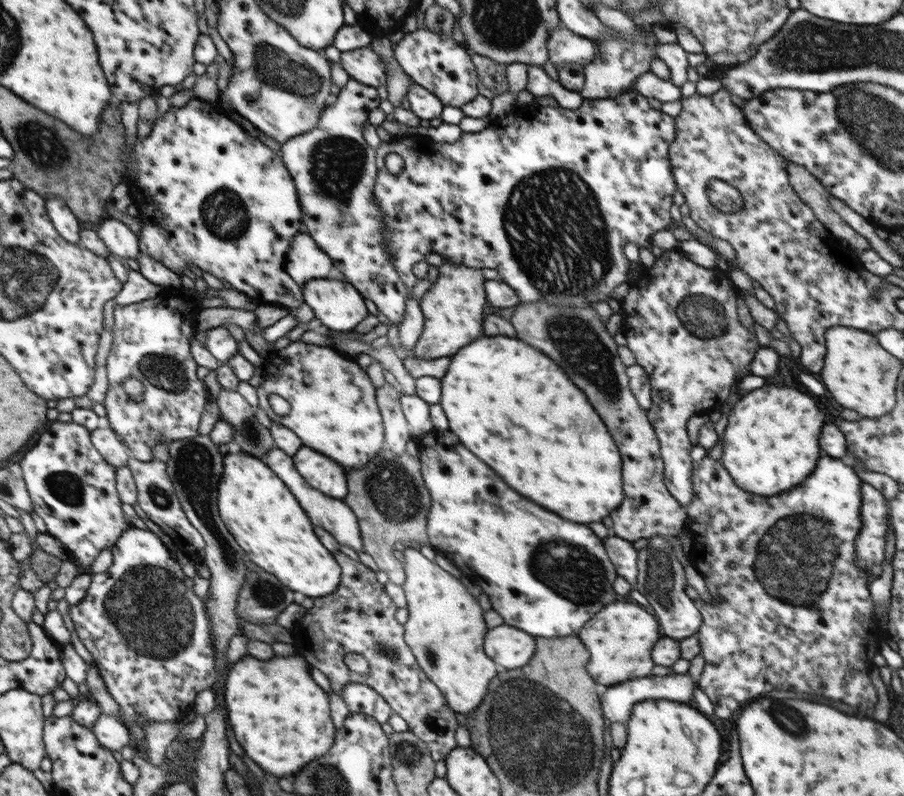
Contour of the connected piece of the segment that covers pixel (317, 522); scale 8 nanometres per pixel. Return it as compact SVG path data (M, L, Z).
M273 448L270 452L267 452L264 462L268 464L268 466L280 476L280 480L290 488L290 492L296 496L296 500L300 502L300 506L304 508L304 512L310 516L310 520L312 520L314 526L322 526L322 528L324 528L326 532L330 532L340 544L346 544L348 548L352 548L352 550L355 550L357 553L364 551L357 516L343 500L336 500L326 493L322 494L322 492L310 488L310 486L304 482L304 478L296 472L296 468L294 468L294 464L292 464L292 458L286 456L284 451L279 448Z

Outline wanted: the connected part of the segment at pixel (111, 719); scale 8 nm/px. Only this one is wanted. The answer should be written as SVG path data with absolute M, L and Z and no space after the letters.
M100 714L98 721L90 728L98 742L110 751L120 751L131 745L131 732L128 726L120 723L114 716Z

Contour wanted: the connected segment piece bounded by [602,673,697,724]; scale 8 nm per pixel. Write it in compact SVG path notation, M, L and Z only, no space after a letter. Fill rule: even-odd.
M688 673L646 676L646 678L630 680L618 686L610 686L602 694L602 710L610 722L626 724L636 702L644 702L648 698L688 702L694 696L696 686Z

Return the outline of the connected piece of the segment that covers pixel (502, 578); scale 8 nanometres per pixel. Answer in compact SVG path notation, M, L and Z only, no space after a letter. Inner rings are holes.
M458 440L448 444L444 452L430 452L419 445L422 478L431 496L427 535L429 544L441 550L466 576L470 576L492 600L492 608L504 618L504 624L540 636L568 636L584 626L598 610L616 600L612 582L616 569L607 555L601 538L588 526L560 518L546 508L524 500L518 492L502 482L502 478L466 450Z

